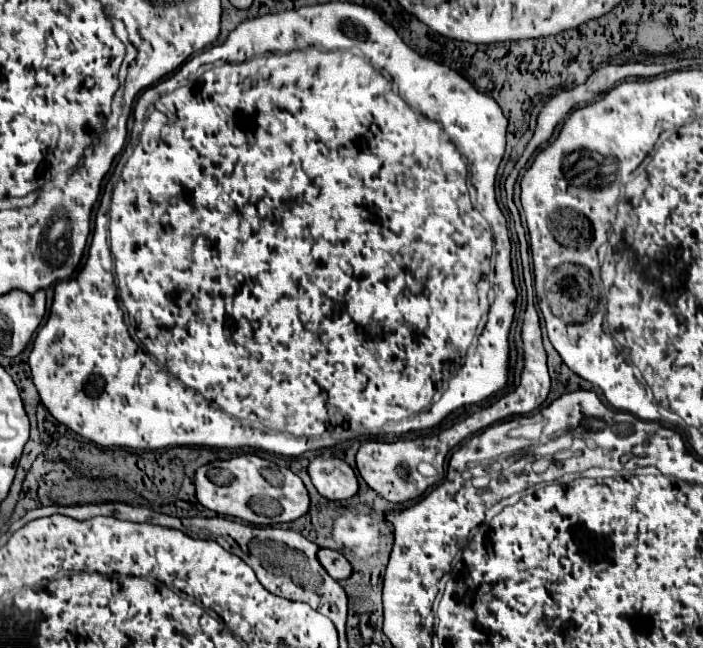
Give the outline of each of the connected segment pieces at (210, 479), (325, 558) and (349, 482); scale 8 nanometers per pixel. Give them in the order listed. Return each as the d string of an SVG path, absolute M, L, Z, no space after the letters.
M239 455L231 461L211 461L195 473L197 499L217 515L237 517L253 525L277 525L303 517L309 511L309 493L303 481L287 467L275 467L257 455Z
M319 549L317 557L319 557L321 565L325 565L327 573L329 573L333 579L343 581L343 579L351 577L353 567L351 567L351 563L349 563L349 561L347 561L347 559L345 559L345 557L343 557L339 551L331 551L331 549Z
M315 457L307 471L317 491L329 501L345 501L359 491L357 475L343 459Z

